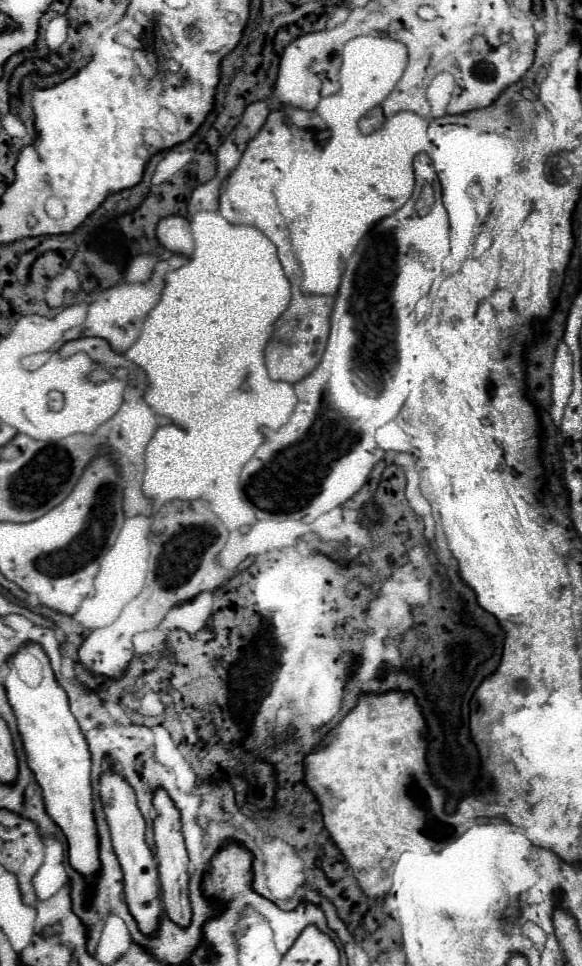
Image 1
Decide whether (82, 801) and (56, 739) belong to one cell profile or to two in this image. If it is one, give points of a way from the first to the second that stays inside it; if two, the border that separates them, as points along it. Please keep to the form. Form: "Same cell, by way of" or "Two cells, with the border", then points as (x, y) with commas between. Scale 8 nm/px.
Same cell, by way of (76, 770)

